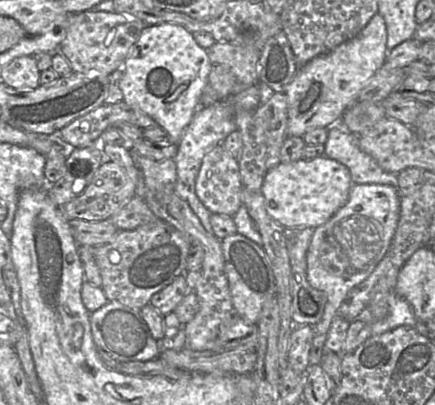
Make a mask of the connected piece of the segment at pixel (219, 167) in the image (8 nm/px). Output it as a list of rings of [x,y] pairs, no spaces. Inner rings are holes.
[[[223,144],[203,157],[196,178],[196,194],[211,213],[234,216],[242,205],[243,189],[238,160]]]

